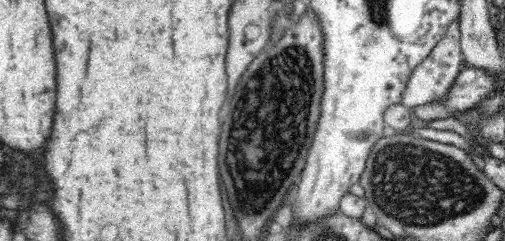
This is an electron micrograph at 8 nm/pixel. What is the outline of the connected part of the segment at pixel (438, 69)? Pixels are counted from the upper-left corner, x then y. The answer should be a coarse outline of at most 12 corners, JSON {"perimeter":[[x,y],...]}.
{"perimeter":[[459,19],[413,69],[401,103],[443,99],[464,64]]}

